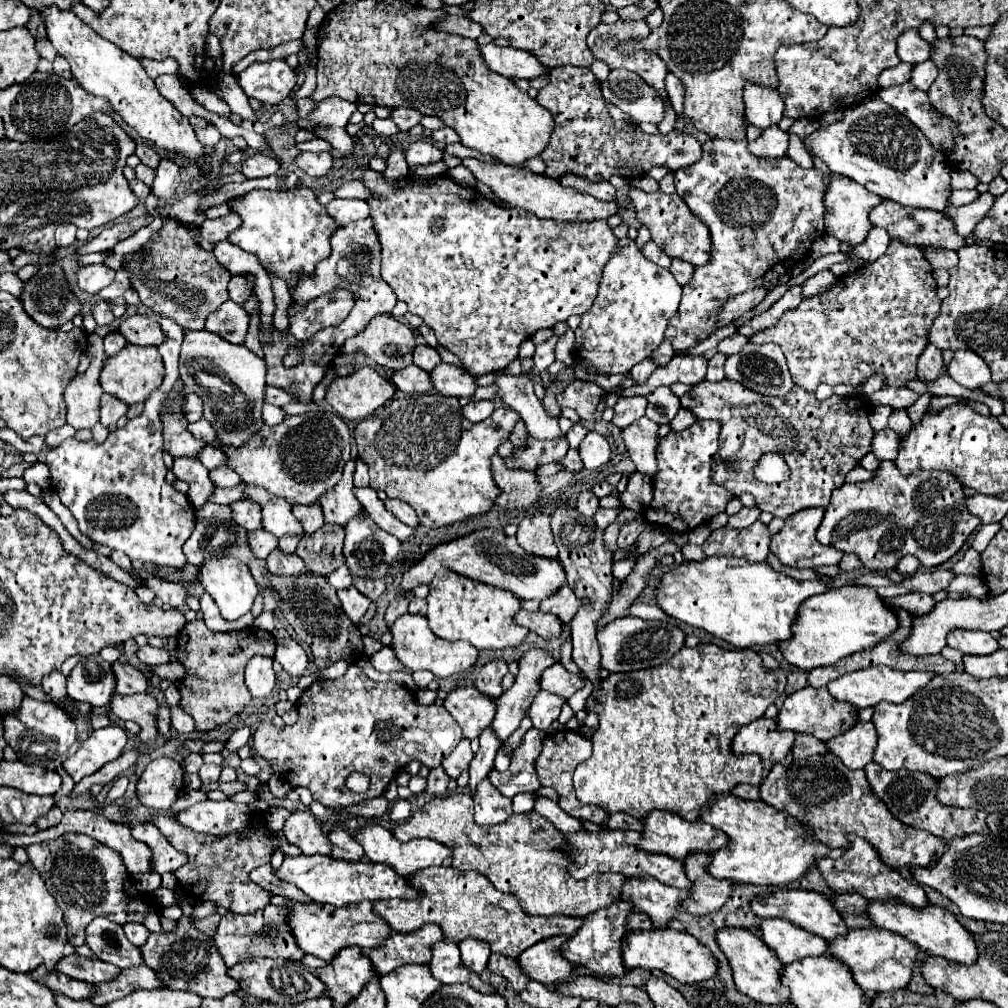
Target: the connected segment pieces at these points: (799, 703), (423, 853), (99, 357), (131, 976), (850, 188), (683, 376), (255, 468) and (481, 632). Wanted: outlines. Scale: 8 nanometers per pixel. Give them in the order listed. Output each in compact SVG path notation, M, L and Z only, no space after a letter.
M806 686L802 690L796 690L790 694L780 712L778 712L778 726L780 730L792 730L792 732L810 732L820 740L830 740L834 736L840 736L842 732L850 730L858 722L858 710L856 706L848 706L846 702L836 702L832 694L828 694L828 688L812 688Z
M370 824L370 826L364 826L360 828L356 834L354 834L356 842L364 848L364 854L370 862L382 862L382 864L390 864L394 866L394 870L404 876L404 878L410 878L414 876L418 870L424 870L424 868L430 868L430 866L444 866L448 864L448 858L452 858L450 850L444 848L442 844L434 842L434 840L410 840L410 842L400 842L394 838L394 834L390 830L386 830L384 826L380 824Z
M98 334L88 336L90 342L90 368L84 374L78 374L70 386L64 392L64 402L66 402L66 418L68 424L76 430L82 428L92 428L98 422L100 416L100 370L104 364L104 350L102 350L102 338Z
M148 966L126 968L112 982L96 986L96 994L94 994L92 1002L106 1006L108 1002L120 1000L136 990L152 990L152 988L164 988L164 982L160 982L160 978L156 978L152 968L148 968Z
M832 176L832 182L830 182L830 186L826 190L826 196L824 196L826 232L832 234L834 238L838 238L840 242L846 242L852 248L860 246L873 227L869 220L870 210L872 210L872 206L878 206L880 202L882 202L882 198L878 194L872 194L870 190L864 190L864 186L858 186L850 178L840 178L840 176L834 178Z
M674 356L668 364L656 366L650 380L640 386L640 394L646 396L658 386L670 386L674 382L684 382L690 386L700 384L708 370L708 358L704 356Z
M310 412L288 416L278 426L266 426L240 448L222 448L242 482L260 486L288 504L316 504L320 494L332 490L340 480L344 464L350 460L350 428L334 412Z
M444 568L434 576L426 600L430 630L442 640L468 640L478 650L504 650L522 644L528 636L528 628L514 622L514 614L520 610L520 598L510 590L500 590Z

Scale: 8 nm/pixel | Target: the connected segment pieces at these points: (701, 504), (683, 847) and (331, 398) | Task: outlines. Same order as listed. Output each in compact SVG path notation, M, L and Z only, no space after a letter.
M712 420L694 422L682 432L670 432L658 446L658 474L654 478L654 500L644 512L646 520L666 526L674 532L690 532L692 528L708 522L712 516L724 512L732 494L712 482L710 466L718 450L720 424Z
M652 810L646 818L644 818L644 832L642 832L642 840L640 840L640 848L646 850L646 852L654 852L654 854L666 854L670 858L676 858L676 860L682 860L682 858L688 858L688 854L700 850L700 852L716 852L718 848L724 848L728 844L728 836L698 820L698 822L688 822L684 818L680 818L678 814L674 812L664 812L664 810Z
M364 366L352 376L336 378L326 392L328 404L348 420L368 418L376 408L384 406L396 392L390 380L374 368Z

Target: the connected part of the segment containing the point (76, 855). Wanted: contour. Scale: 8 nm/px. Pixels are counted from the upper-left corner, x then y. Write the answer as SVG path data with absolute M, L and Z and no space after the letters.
M64 834L58 840L30 844L26 846L32 866L40 872L46 882L48 892L54 896L56 904L64 912L64 922L68 928L68 942L76 948L84 944L86 926L96 916L114 916L114 922L144 924L144 918L150 912L158 912L156 900L148 894L142 894L132 882L130 874L124 868L124 862L118 852L92 840L84 834Z

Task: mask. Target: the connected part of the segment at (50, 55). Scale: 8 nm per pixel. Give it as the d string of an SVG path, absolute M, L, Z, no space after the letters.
M48 38L38 40L38 42L36 42L36 50L38 50L38 54L40 54L42 58L46 58L46 60L50 60L50 62L54 62L54 58L58 56L56 50L52 50L52 44L48 42Z

